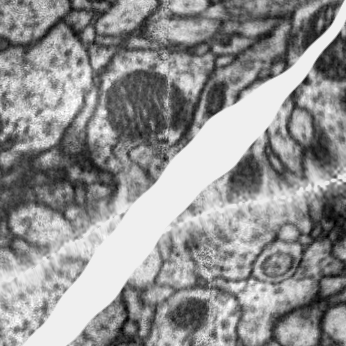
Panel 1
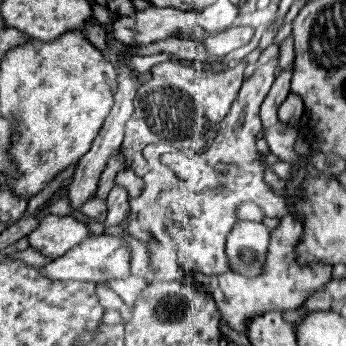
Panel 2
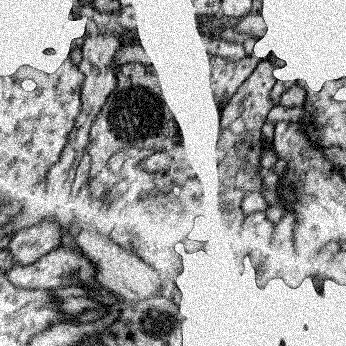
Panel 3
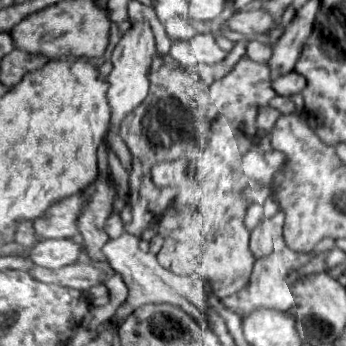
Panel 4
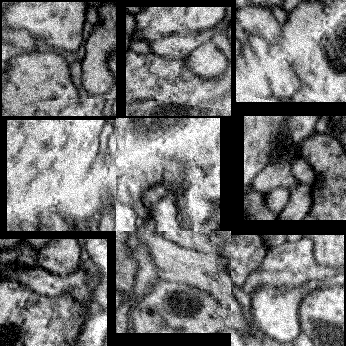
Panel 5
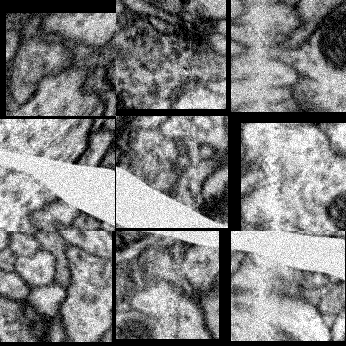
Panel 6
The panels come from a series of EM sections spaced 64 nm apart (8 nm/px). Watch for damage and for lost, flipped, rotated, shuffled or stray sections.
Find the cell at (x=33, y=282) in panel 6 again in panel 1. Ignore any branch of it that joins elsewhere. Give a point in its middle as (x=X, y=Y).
(x=43, y=225)

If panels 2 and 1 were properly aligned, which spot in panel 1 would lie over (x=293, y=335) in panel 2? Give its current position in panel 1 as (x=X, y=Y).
(x=308, y=322)

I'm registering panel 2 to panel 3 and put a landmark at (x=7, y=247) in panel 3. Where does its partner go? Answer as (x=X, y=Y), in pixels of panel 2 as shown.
(x=23, y=248)

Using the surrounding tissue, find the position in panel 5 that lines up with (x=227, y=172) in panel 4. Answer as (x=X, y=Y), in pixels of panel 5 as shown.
(x=254, y=156)

